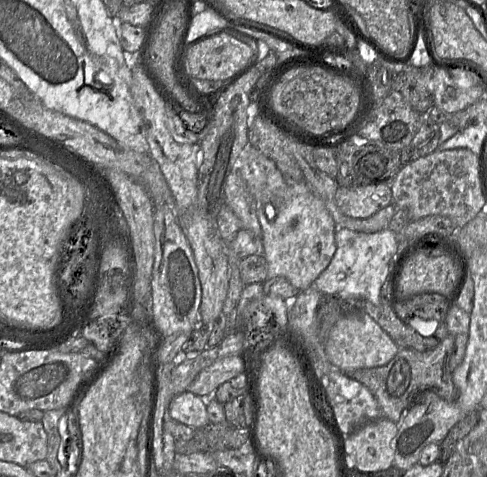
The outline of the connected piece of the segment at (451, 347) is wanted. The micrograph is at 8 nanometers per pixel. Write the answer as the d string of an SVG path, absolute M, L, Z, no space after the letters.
M463 334L446 336L434 349L419 352L408 348L400 348L396 356L386 365L374 368L362 368L344 372L364 384L374 395L384 418L399 423L409 408L425 392L435 392L446 401L456 402L457 388L453 381L450 357L456 351L458 340Z

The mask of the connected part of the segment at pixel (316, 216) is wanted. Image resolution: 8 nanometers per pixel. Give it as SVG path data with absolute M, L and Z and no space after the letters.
M303 181L288 183L290 198L284 206L277 210L272 204L257 204L257 217L262 230L262 249L268 265L268 278L285 278L300 292L314 285L315 280L328 267L335 255L337 225L324 202L311 192Z

